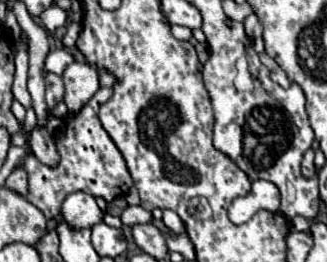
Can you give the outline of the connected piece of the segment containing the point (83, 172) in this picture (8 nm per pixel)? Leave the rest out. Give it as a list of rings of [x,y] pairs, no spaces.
[[[101,87],[91,101],[79,111],[69,117],[65,117],[63,127],[57,135],[57,153],[59,153],[59,165],[49,167],[43,165],[33,153],[25,157],[25,171],[29,175],[29,195],[27,201],[31,201],[49,221],[57,219],[59,207],[65,201],[67,195],[75,191],[91,193],[95,199],[103,197],[107,203],[111,203],[115,197],[127,195],[127,191],[133,187],[133,179],[127,171],[125,159],[99,123],[99,107],[113,95],[111,87]]]

